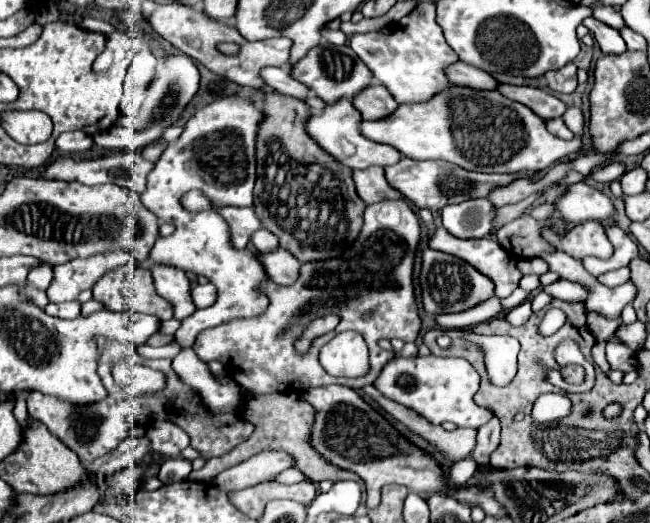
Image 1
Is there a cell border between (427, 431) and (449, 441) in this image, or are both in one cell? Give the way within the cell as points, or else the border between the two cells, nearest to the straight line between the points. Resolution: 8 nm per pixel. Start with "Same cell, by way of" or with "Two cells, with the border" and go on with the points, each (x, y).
Same cell, by way of (438, 436)

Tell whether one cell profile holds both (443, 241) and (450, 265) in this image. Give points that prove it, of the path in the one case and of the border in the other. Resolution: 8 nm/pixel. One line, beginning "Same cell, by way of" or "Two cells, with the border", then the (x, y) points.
Two cells, with the border (429, 247), (439, 252), (445, 252), (445, 254), (457, 256), (457, 258), (472, 264), (485, 276), (489, 276), (494, 284), (494, 297)

